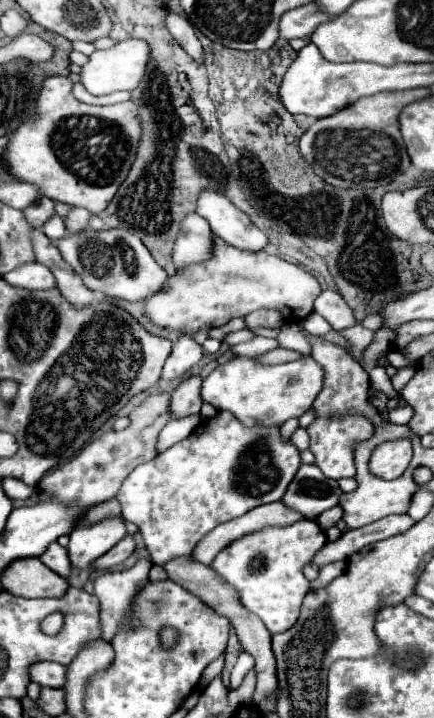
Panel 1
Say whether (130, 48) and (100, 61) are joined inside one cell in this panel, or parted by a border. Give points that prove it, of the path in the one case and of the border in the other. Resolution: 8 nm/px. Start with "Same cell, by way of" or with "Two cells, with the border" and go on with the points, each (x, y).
Same cell, by way of (118, 60)

